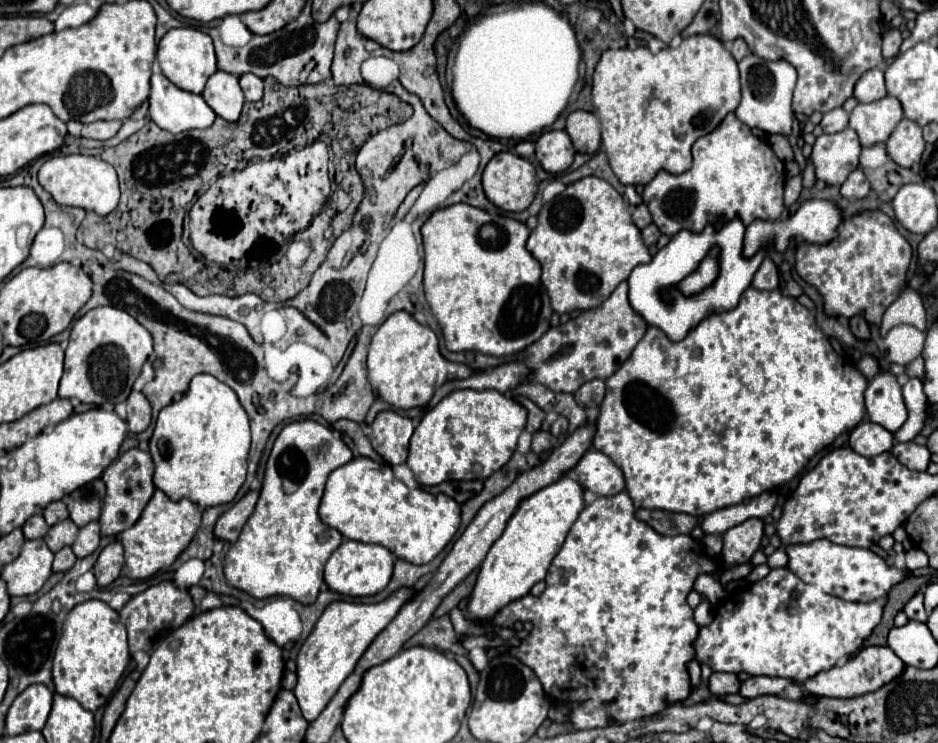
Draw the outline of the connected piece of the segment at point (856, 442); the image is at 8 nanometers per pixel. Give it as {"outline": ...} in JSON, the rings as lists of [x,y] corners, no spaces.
{"outline":[[[872,421],[860,423],[852,433],[850,433],[850,447],[864,457],[874,457],[884,451],[890,451],[894,445],[894,435],[882,425],[876,425]]]}

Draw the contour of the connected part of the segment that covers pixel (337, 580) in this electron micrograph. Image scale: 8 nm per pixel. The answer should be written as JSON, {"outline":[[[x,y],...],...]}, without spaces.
{"outline":[[[348,539],[330,555],[324,567],[324,581],[332,591],[342,595],[350,595],[350,597],[376,595],[388,585],[392,577],[392,567],[394,567],[394,555],[386,547]]]}

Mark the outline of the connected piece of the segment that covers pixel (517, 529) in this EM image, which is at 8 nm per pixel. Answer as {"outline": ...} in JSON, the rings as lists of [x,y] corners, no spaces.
{"outline":[[[562,475],[558,481],[520,501],[502,537],[494,541],[484,563],[480,565],[478,579],[468,603],[470,619],[488,621],[498,609],[528,595],[532,585],[546,577],[552,559],[560,551],[570,527],[584,509],[582,493],[584,489],[574,477]]]}

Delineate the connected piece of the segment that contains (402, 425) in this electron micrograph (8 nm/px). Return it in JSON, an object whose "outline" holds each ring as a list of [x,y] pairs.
{"outline":[[[380,411],[372,423],[370,441],[376,453],[394,467],[406,461],[412,431],[414,425],[408,417],[402,417],[396,411]]]}

